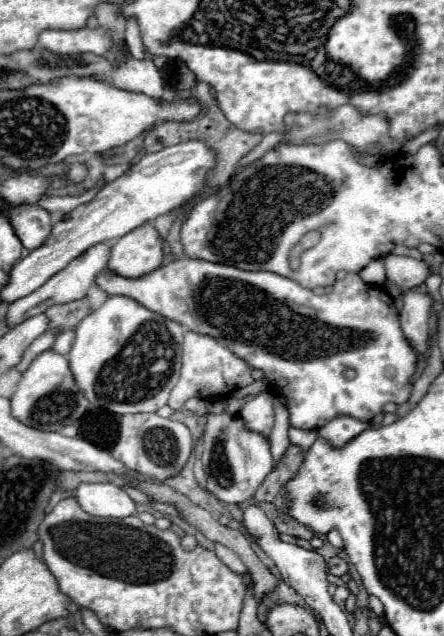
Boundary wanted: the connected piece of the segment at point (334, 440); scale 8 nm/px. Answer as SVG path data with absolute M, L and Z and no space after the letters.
M337 416L335 420L331 420L329 424L325 424L323 428L317 430L317 434L325 440L329 440L333 446L343 446L347 444L351 438L355 438L357 434L361 434L369 424L355 420L351 416Z

